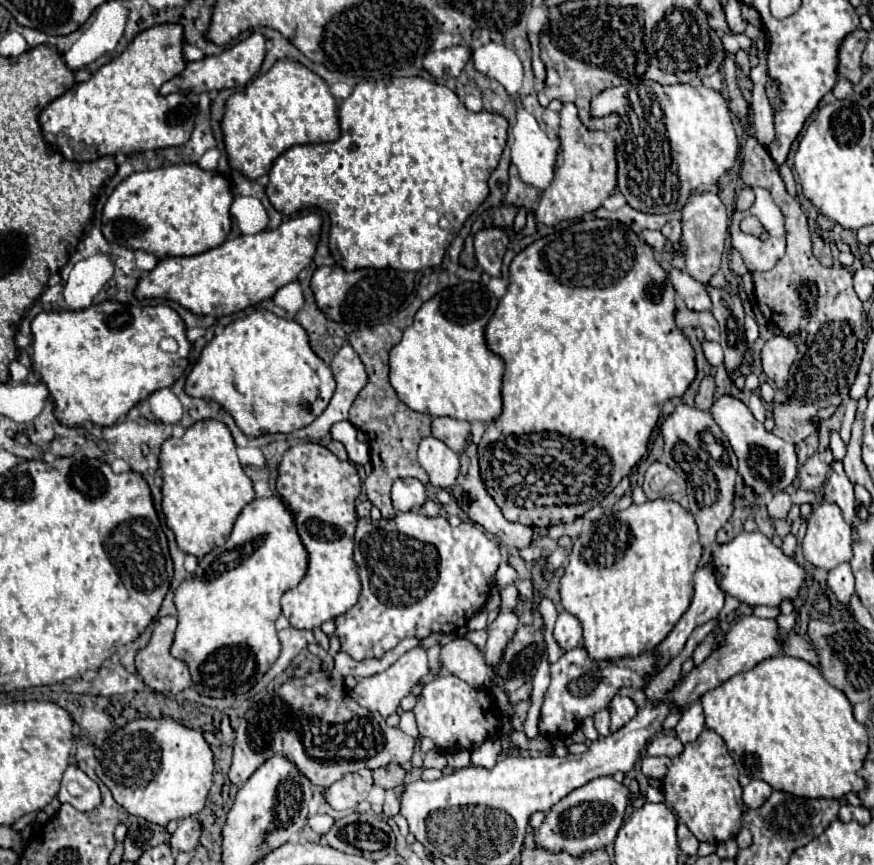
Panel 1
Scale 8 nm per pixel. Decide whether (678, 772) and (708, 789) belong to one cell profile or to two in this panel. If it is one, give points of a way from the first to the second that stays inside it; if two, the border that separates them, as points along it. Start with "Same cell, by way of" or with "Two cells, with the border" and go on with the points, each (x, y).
Same cell, by way of (691, 783)

